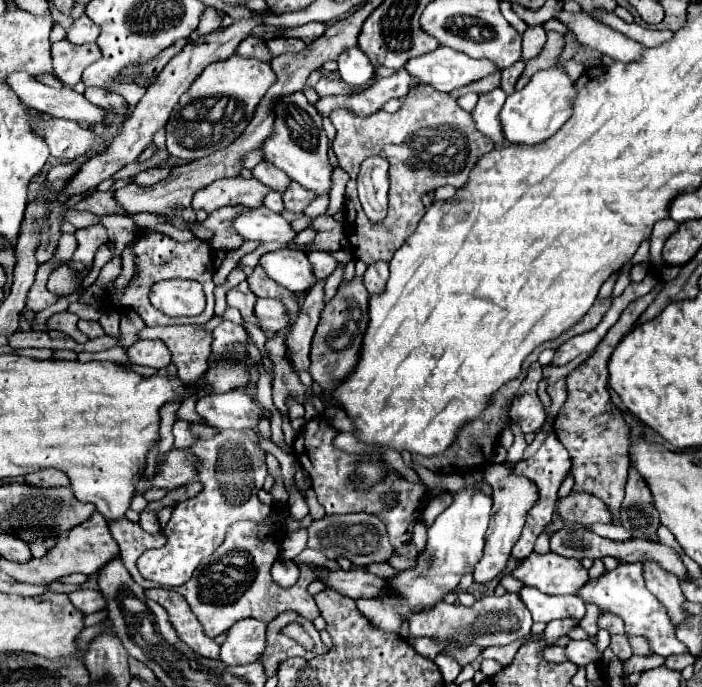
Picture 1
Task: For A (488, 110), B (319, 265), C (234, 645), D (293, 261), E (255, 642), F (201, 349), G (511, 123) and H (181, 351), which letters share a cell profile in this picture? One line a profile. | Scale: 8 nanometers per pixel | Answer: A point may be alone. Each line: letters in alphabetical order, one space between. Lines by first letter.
A
B
C E
D
F H
G

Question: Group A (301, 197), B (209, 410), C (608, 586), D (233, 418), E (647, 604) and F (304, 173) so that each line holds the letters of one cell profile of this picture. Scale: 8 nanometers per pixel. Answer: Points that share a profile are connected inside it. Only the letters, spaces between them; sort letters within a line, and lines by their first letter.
A
B D
C E
F

